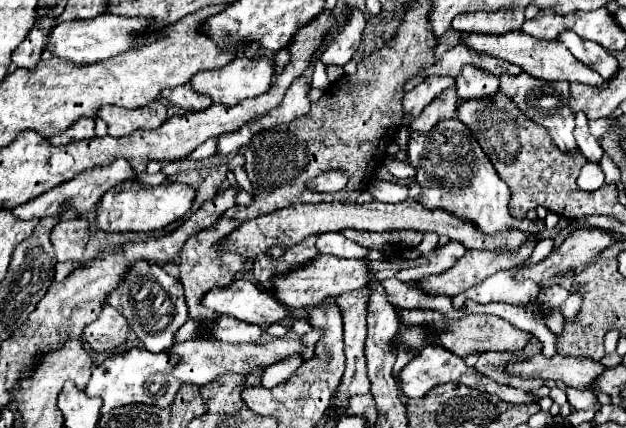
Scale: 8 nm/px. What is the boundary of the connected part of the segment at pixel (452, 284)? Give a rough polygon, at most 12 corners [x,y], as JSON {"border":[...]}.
{"border":[[467,250],[453,268],[415,284],[425,294],[457,296],[531,256]]}

